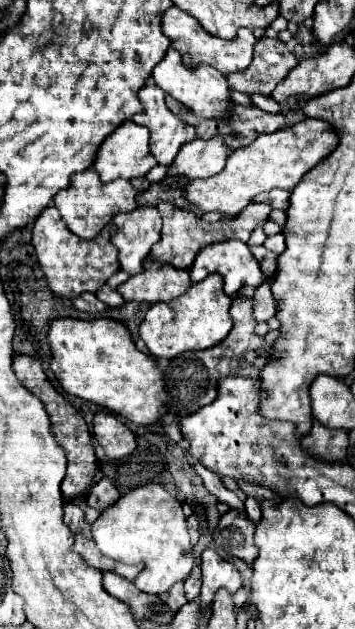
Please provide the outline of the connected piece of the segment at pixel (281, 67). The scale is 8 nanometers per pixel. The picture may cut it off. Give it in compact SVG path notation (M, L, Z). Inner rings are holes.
M261 37L255 43L255 55L245 71L227 75L229 87L241 93L261 93L269 95L275 85L287 77L287 73L297 65L295 55L289 47L271 37Z

